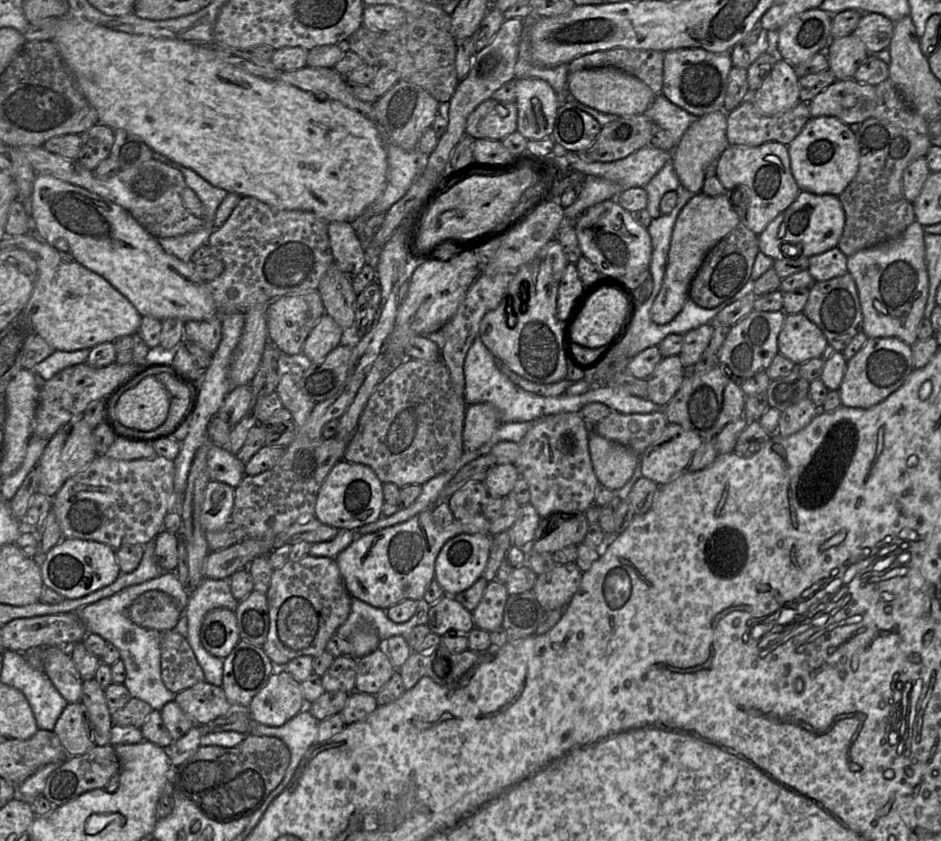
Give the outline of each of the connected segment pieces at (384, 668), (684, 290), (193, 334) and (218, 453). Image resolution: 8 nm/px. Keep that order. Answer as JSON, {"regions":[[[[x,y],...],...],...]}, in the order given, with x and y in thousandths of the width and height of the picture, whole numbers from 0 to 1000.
{"regions":[[[[402,769],[391,779],[379,784],[377,820],[400,826],[414,809],[421,795],[408,769]]],[[[744,228],[726,246],[715,271],[705,337],[691,369],[695,384],[706,386],[724,370],[732,354],[733,338],[750,303],[785,265],[780,244],[772,232],[755,234]]],[[[230,376],[216,382],[196,384],[196,404],[201,404],[218,417],[227,421],[235,405],[236,385]]],[[[225,529],[221,537],[220,551],[224,572],[251,580],[260,566],[259,552],[251,541],[230,529]]]]}

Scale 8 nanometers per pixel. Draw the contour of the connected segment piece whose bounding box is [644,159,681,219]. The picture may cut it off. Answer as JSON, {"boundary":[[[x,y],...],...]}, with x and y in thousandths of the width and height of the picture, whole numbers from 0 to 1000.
{"boundary":[[[714,189],[684,222],[688,229],[688,251],[693,260],[701,258],[701,240],[707,229],[718,227],[724,221],[716,202]]]}

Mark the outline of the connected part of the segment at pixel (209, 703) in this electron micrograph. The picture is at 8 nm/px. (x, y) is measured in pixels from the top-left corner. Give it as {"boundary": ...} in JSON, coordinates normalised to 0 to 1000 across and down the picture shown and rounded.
{"boundary":[[[218,809],[187,825],[185,834],[208,862],[219,862],[248,843],[235,816]]]}

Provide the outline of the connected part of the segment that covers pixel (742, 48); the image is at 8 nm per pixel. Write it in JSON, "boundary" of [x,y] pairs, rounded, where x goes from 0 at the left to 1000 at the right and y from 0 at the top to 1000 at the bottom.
{"boundary":[[[804,30],[776,59],[778,78],[794,82],[816,58],[815,44],[816,37]]]}

